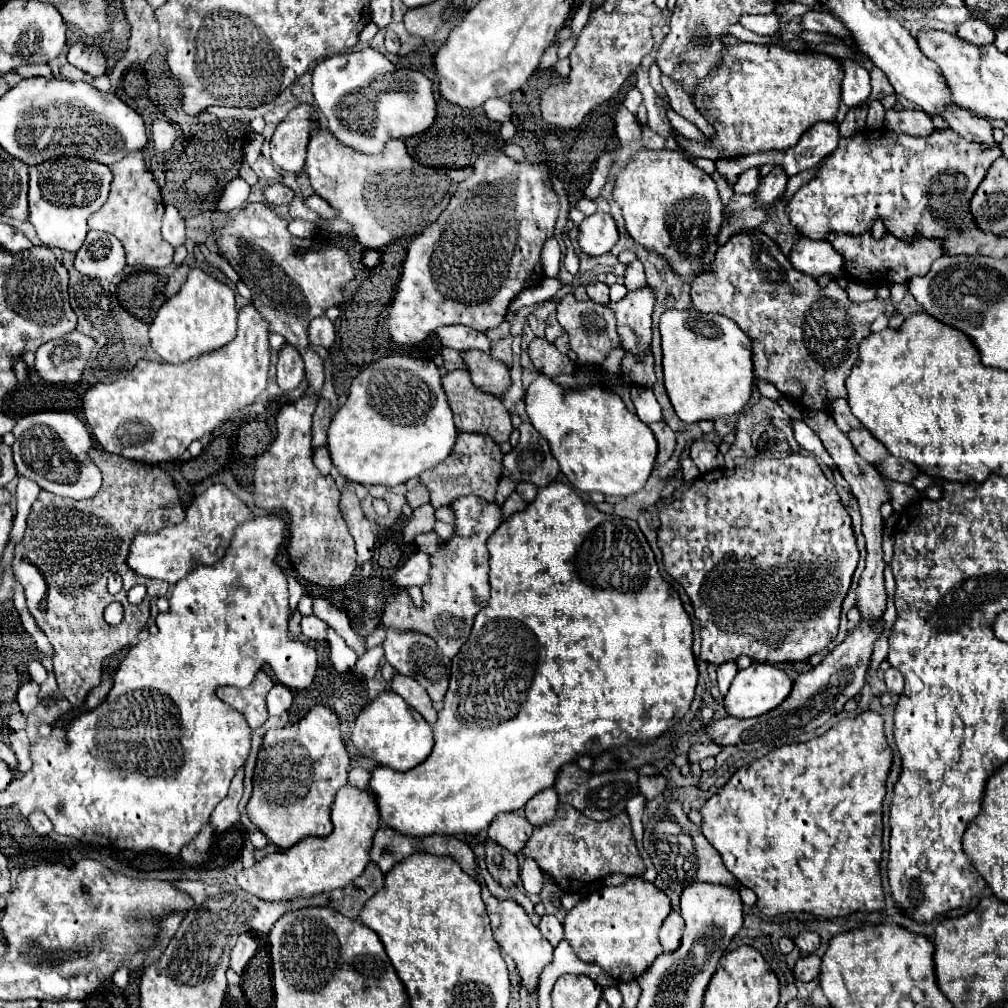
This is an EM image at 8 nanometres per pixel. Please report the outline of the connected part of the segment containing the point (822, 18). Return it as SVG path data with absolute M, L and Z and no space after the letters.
M808 11L800 17L800 25L804 29L810 31L818 31L818 33L832 33L836 37L850 37L850 33L844 31L844 27L840 27L838 19L832 17L830 13L818 13L818 11Z

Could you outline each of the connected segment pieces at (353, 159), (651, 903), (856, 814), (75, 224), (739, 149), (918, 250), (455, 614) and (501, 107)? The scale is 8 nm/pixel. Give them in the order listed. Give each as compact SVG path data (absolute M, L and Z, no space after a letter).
M312 121L306 173L314 191L340 211L340 219L354 225L358 241L366 249L380 249L400 237L420 235L444 211L458 183L472 173L472 167L422 167L406 153L400 139L388 139L382 153L366 155L340 143L320 121Z
M628 877L624 885L602 887L580 901L566 915L564 937L582 961L598 963L618 983L632 981L662 953L658 931L670 911L670 899L664 891L642 877Z
M864 711L854 719L844 719L838 725L834 725L830 731L826 731L820 737L814 737L806 743L792 743L784 745L780 749L774 749L766 757L754 761L748 767L738 769L732 779L706 801L706 805L700 809L702 813L702 831L704 837L712 843L712 847L722 855L726 869L740 881L740 885L752 889L758 895L758 911L766 917L778 917L782 913L812 913L820 919L832 919L832 917L848 917L850 913L862 911L882 911L884 907L884 893L880 883L880 859L882 859L882 801L886 797L886 779L892 767L892 749L886 741L884 733L884 719L874 711Z
M76 155L58 157L30 167L30 223L34 225L42 243L48 247L58 247L76 253L88 233L86 219L104 205L110 183L110 167Z
M728 35L724 37L724 61L720 61L720 69L716 69L716 73L712 73L712 77L704 77L700 83L698 83L698 89L696 89L696 97L694 97L694 105L696 109L704 115L704 119L714 127L714 137L710 139L708 145L702 145L700 149L700 155L696 157L706 157L706 159L720 159L724 155L732 157L732 155L740 155L740 153L762 153L762 151L784 151L784 149L790 149L792 145L796 145L796 141L802 137L802 133L806 133L814 123L818 121L834 121L836 119L836 113L838 113L838 105L840 105L840 83L842 83L842 69L840 65L830 57L830 55L824 55L824 53L794 53L794 51L786 51L784 47L780 45L756 45L756 43L744 43L744 41L738 41L736 37Z
M888 231L882 239L876 239L872 233L862 233L860 237L850 237L848 233L832 233L832 237L828 237L828 243L844 257L844 271L848 279L872 287L906 283L914 275L926 275L932 261L944 255L944 245L940 239L926 239L916 235L912 243L906 243L904 239L894 237Z
M476 495L458 497L452 501L454 537L444 541L430 555L428 581L422 585L422 607L418 609L408 591L390 595L384 605L382 623L394 631L414 631L432 637L442 653L452 659L470 635L476 613L488 603L488 549L486 541L502 523L502 507L490 501L480 501Z
M488 99L484 103L484 111L486 111L488 119L492 119L496 123L504 123L512 115L512 107L510 107L510 103L506 99Z

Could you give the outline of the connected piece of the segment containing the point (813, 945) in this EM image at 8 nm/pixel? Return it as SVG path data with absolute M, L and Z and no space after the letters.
M802 931L802 933L794 939L794 943L800 947L800 951L802 951L804 955L812 955L812 953L820 947L820 935L818 935L816 931Z

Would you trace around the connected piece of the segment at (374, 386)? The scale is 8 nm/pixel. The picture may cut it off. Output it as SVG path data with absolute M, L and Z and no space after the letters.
M392 355L376 363L370 363L360 375L356 375L356 379L350 385L346 403L332 417L326 447L332 465L346 481L360 483L364 487L370 485L396 487L412 477L418 477L424 469L442 463L450 455L456 435L458 431L454 427L452 411L440 385L438 367L428 359Z

